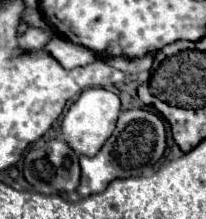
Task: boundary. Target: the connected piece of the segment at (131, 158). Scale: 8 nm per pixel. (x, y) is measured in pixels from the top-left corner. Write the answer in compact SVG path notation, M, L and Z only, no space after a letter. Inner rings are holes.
M149 109L123 111L119 115L113 135L107 139L101 151L93 157L85 157L85 155L81 157L81 183L77 189L79 195L87 197L93 191L101 193L107 189L107 185L113 179L119 179L119 177L139 177L139 175L151 173L153 165L165 153L165 147L167 147L167 129L161 115Z

